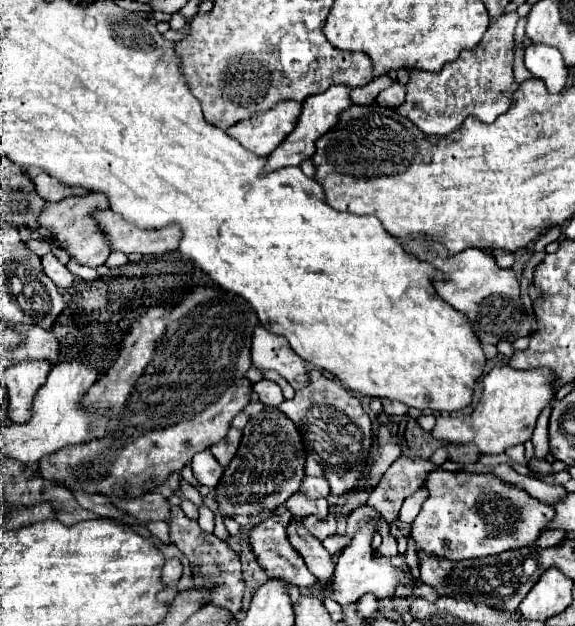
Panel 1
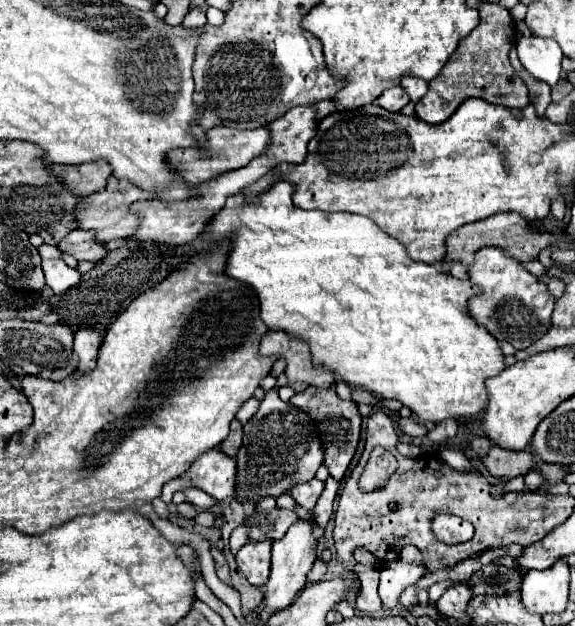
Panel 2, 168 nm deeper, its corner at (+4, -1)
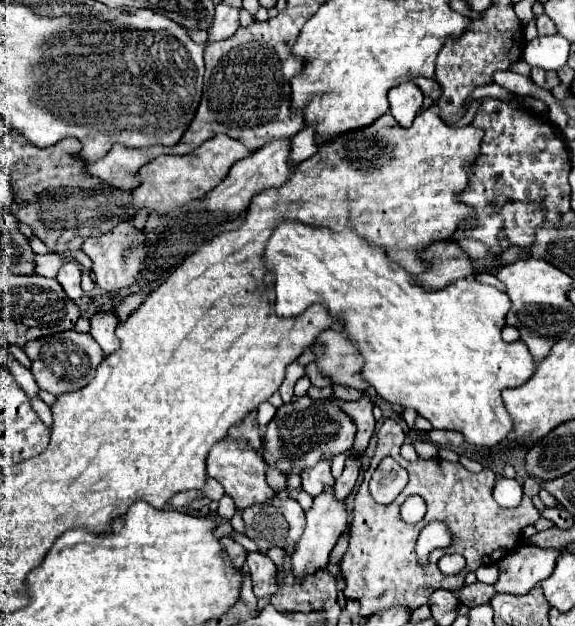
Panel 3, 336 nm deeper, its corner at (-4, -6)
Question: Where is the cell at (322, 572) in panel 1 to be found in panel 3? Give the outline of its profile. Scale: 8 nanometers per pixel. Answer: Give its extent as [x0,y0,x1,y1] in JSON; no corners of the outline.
[243,497,305,553]

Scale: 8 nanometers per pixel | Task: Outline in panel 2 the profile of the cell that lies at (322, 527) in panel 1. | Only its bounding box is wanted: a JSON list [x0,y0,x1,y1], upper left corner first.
[313,476,339,528]

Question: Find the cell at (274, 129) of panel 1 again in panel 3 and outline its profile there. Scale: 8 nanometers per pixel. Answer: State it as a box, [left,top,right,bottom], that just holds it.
[129,135,255,221]

